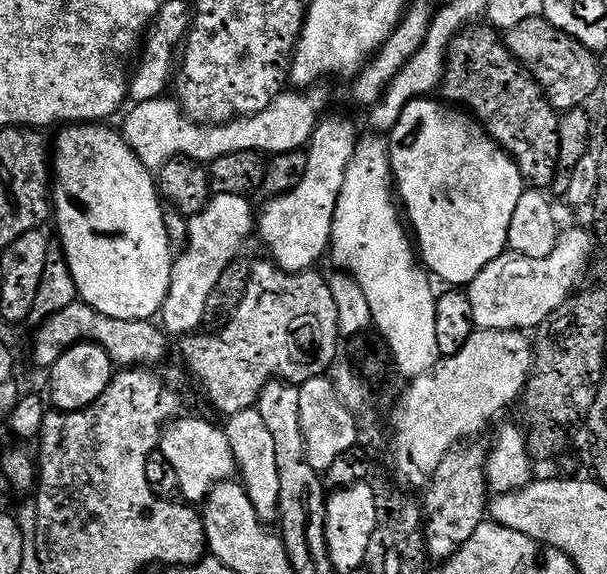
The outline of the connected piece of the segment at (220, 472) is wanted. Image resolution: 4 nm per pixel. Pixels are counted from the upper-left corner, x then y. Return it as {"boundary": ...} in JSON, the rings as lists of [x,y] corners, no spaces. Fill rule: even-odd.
{"boundary":[[[178,418],[168,424],[161,433],[161,446],[159,453],[171,461],[175,473],[179,477],[179,495],[186,504],[204,504],[206,495],[209,494],[213,484],[222,477],[229,477],[234,474],[235,464],[233,454],[228,449],[217,451],[219,445],[225,443],[225,433],[220,426],[212,427],[205,419]]]}

